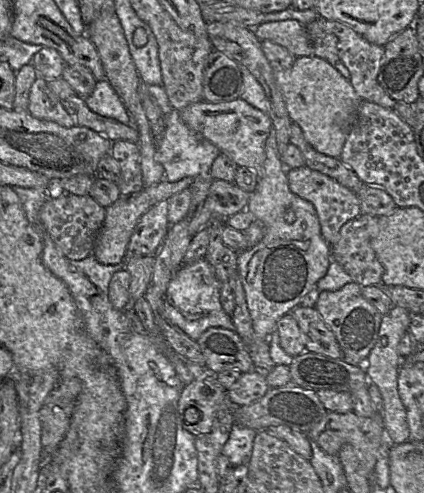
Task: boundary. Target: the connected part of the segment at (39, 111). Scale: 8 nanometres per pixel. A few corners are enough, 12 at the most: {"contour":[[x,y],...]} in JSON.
{"contour":[[38,75],[27,111],[66,128],[78,125],[48,80]]}

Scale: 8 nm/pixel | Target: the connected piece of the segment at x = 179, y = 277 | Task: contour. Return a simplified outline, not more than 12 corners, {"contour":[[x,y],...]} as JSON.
{"contour":[[205,257],[183,264],[164,295],[167,318],[195,341],[236,331]]}

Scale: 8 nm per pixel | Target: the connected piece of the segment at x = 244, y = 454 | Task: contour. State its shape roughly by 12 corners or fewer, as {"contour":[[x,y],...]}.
{"contour":[[234,423],[221,453],[248,465],[256,433]]}

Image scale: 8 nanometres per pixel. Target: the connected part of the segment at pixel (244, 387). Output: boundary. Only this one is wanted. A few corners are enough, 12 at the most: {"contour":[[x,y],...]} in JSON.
{"contour":[[241,373],[227,393],[232,406],[260,399],[265,373]]}

